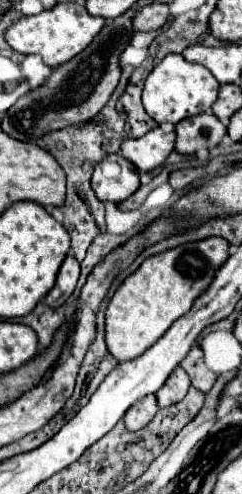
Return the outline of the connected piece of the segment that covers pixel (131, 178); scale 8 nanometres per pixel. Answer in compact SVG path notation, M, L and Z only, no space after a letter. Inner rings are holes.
M110 154L100 160L92 174L92 190L102 202L122 202L130 198L140 186L138 168L122 158L120 154Z

